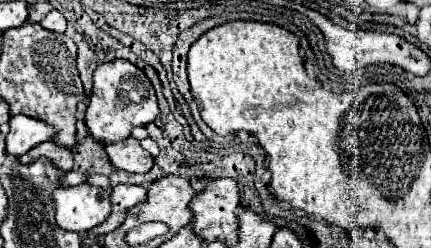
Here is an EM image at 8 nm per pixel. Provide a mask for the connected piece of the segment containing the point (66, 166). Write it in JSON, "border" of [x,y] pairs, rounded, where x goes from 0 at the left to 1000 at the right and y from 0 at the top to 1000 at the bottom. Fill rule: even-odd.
{"border":[[[95,573],[86,589],[77,589],[63,621],[53,621],[44,637],[44,653],[77,653],[86,637],[114,637],[132,677],[160,694],[169,677],[169,605],[132,581],[132,573]]]}

